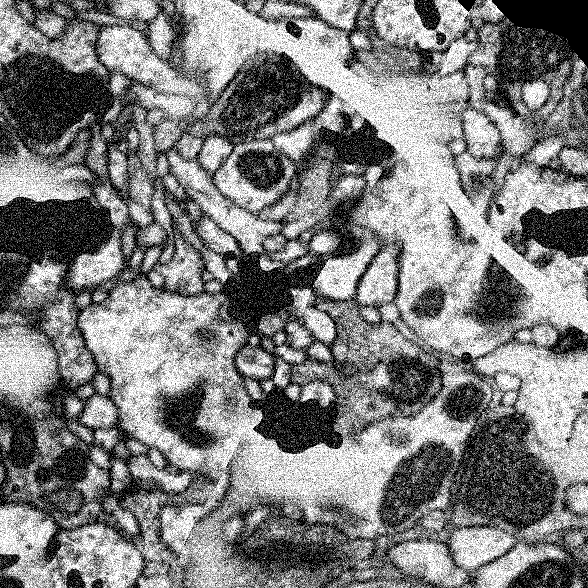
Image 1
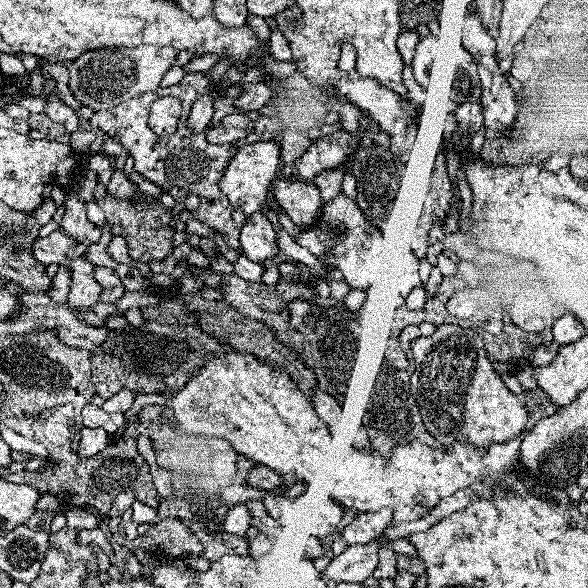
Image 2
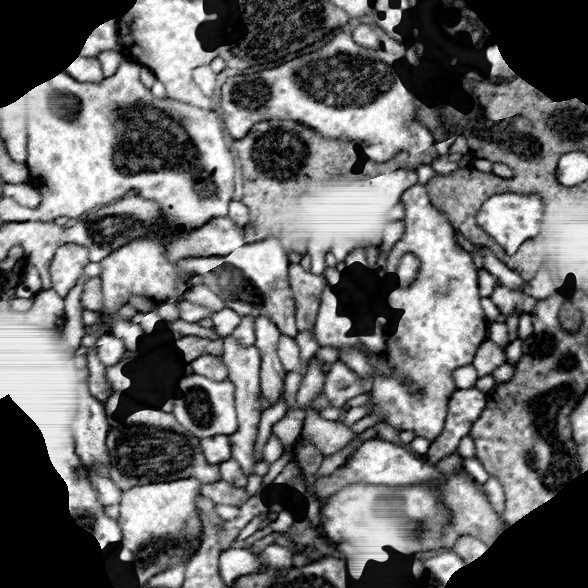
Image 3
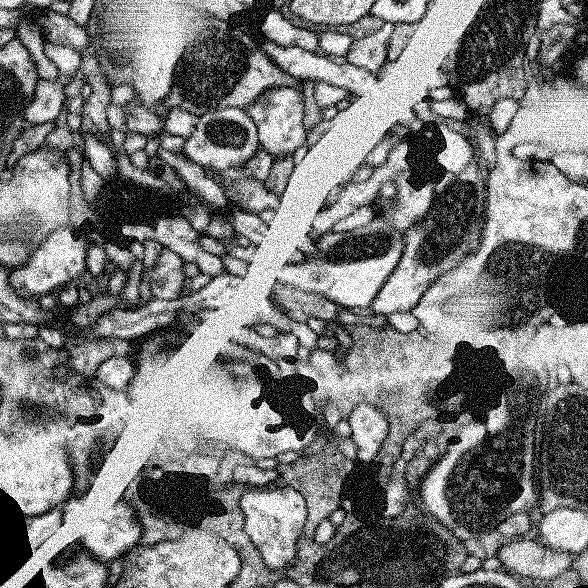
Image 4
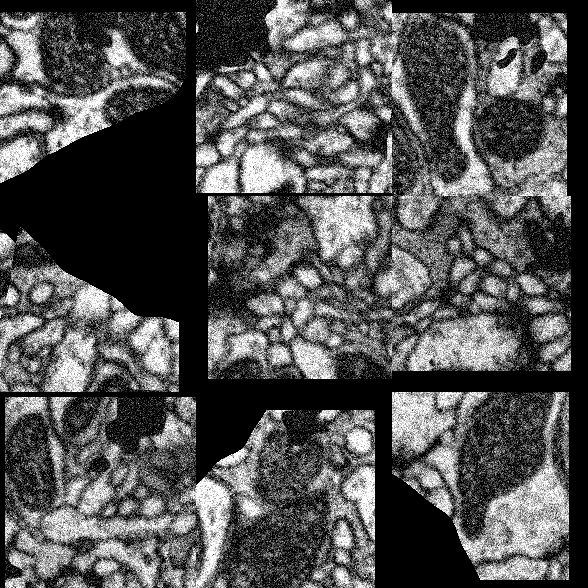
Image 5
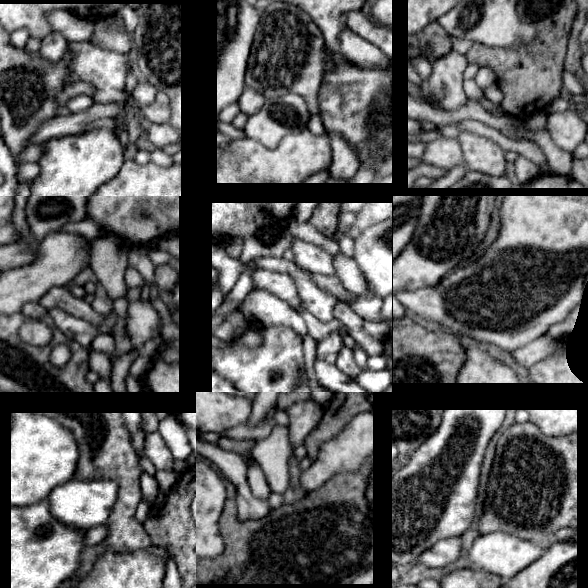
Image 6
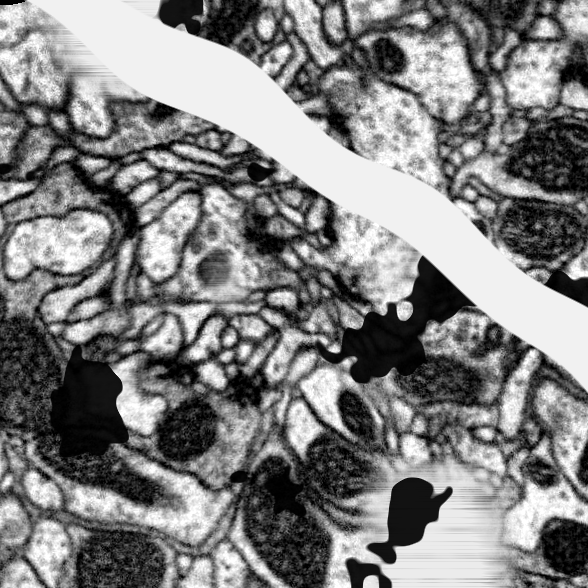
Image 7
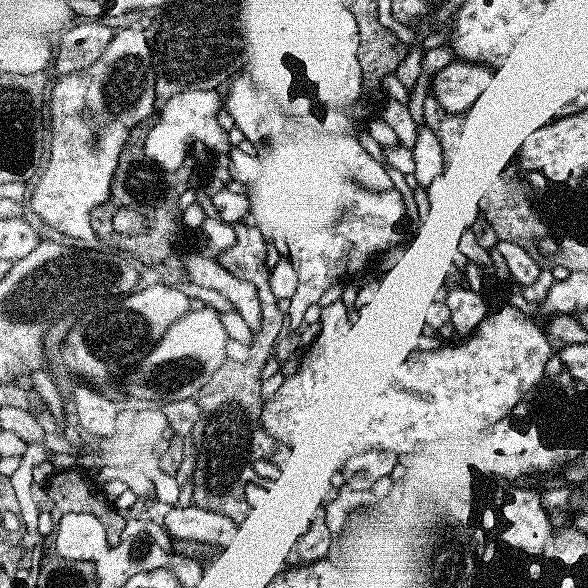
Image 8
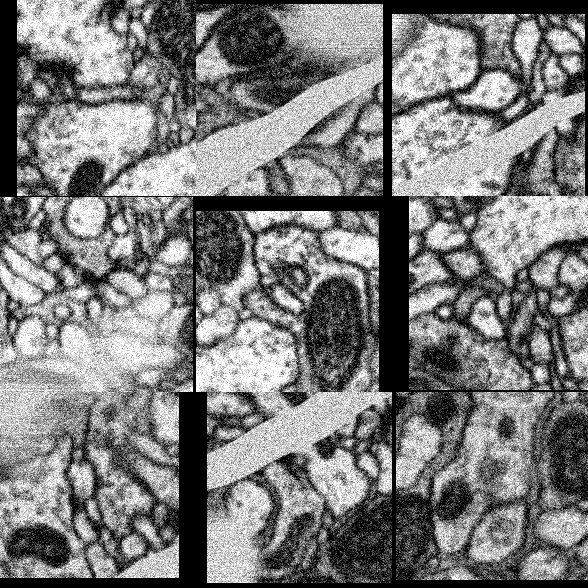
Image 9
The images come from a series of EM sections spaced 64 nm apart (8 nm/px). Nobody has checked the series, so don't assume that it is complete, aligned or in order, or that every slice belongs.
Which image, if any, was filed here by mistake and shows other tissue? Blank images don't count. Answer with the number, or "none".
2

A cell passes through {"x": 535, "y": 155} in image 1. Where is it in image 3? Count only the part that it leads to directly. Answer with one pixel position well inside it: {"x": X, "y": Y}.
{"x": 24, "y": 193}

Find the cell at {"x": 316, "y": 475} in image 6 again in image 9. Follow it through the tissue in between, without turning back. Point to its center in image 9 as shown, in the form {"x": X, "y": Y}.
{"x": 420, "y": 440}

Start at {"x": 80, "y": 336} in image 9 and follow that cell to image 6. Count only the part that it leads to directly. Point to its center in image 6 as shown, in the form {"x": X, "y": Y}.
{"x": 482, "y": 155}

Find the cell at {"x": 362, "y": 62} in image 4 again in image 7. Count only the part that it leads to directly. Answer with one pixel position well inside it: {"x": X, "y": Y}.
{"x": 489, "y": 457}

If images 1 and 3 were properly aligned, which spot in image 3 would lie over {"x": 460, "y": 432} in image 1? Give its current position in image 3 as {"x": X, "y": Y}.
{"x": 278, "y": 82}

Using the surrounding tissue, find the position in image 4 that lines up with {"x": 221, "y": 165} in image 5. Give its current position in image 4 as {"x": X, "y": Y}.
{"x": 397, "y": 305}

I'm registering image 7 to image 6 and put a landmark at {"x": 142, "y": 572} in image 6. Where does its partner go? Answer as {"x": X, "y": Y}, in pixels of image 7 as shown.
{"x": 17, "y": 159}

